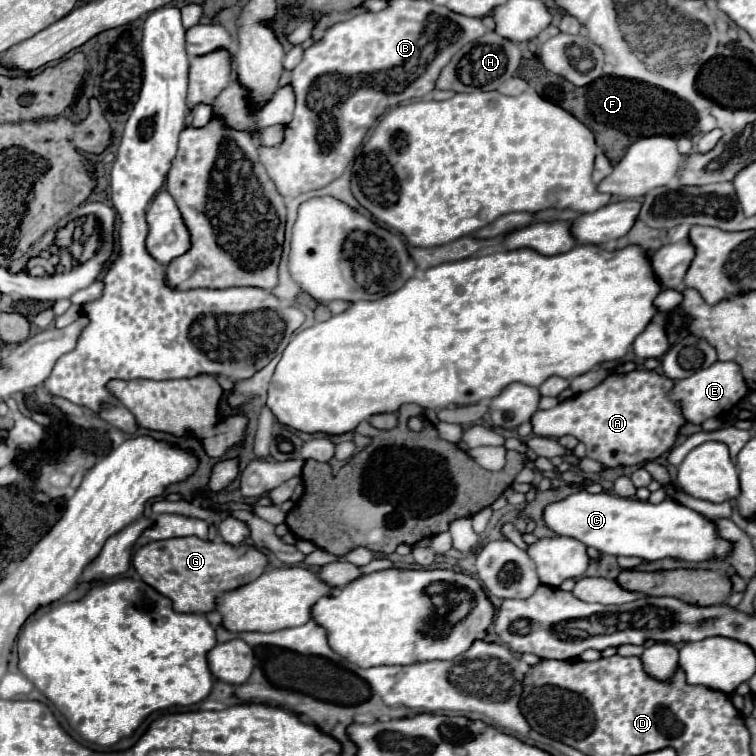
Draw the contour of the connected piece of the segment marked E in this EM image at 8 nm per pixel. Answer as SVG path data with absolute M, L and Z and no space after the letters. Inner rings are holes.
M716 361L712 367L700 369L698 373L694 373L688 379L676 381L676 385L672 389L672 399L682 403L682 413L688 423L700 425L702 421L706 421L710 417L718 417L718 415L730 411L746 393L748 393L748 387L744 383L740 365L734 361L728 361L728 363Z

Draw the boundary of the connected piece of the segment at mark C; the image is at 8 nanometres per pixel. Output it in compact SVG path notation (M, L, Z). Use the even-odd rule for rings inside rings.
M582 489L562 501L546 505L542 521L556 535L578 539L586 547L594 547L600 553L608 555L642 557L646 561L656 561L664 557L706 561L712 557L726 557L730 553L730 543L716 535L716 527L712 521L670 499L654 505L638 499L624 499L612 493L592 495Z

